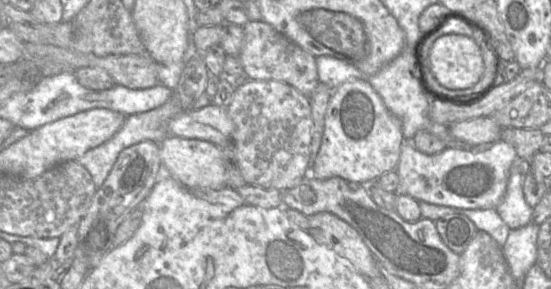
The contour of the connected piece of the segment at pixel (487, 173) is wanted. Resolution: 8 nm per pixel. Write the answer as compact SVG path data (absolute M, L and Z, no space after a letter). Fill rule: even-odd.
M405 140L395 169L399 178L395 193L447 207L496 208L505 194L509 172L516 158L515 148L503 140L481 149L447 147L432 155L420 152L411 141Z

